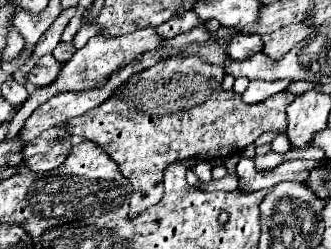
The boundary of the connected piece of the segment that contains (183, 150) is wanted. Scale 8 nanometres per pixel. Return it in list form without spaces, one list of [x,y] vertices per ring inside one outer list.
[[[175,57],[171,61],[163,61],[155,67],[149,67],[141,73],[135,73],[129,77],[127,83],[117,87],[117,91],[99,105],[97,109],[91,109],[89,113],[69,119],[65,123],[65,131],[69,135],[81,135],[83,139],[89,139],[97,145],[101,145],[119,165],[121,173],[129,179],[133,185],[131,195],[131,217],[137,217],[141,211],[157,205],[163,197],[163,173],[165,167],[183,159],[215,159],[215,157],[231,157],[241,153],[247,145],[251,145],[261,133],[277,131],[287,127],[285,119],[285,107],[295,101],[295,93],[291,95],[273,95],[263,103],[249,105],[241,99],[235,91],[225,91],[221,87],[225,77],[223,65],[211,65],[201,57]]]

